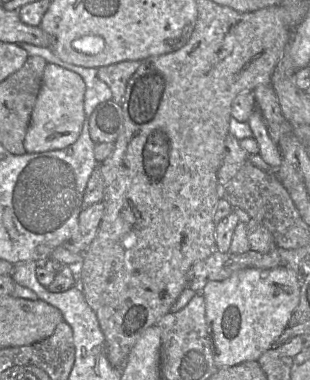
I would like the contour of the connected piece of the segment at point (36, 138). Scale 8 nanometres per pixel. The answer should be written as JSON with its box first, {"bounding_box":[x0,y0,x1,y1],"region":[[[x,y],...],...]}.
{"bounding_box":[24,63,85,153],"region":[[[53,63],[45,66],[42,86],[24,141],[26,153],[60,150],[78,140],[85,120],[85,91],[85,82],[79,74]]]}

